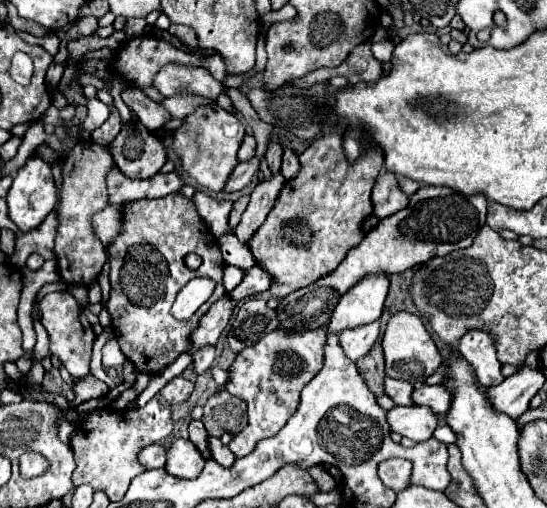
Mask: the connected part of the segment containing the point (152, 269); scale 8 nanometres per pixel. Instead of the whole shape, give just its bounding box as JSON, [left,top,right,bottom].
[106,194,226,374]

